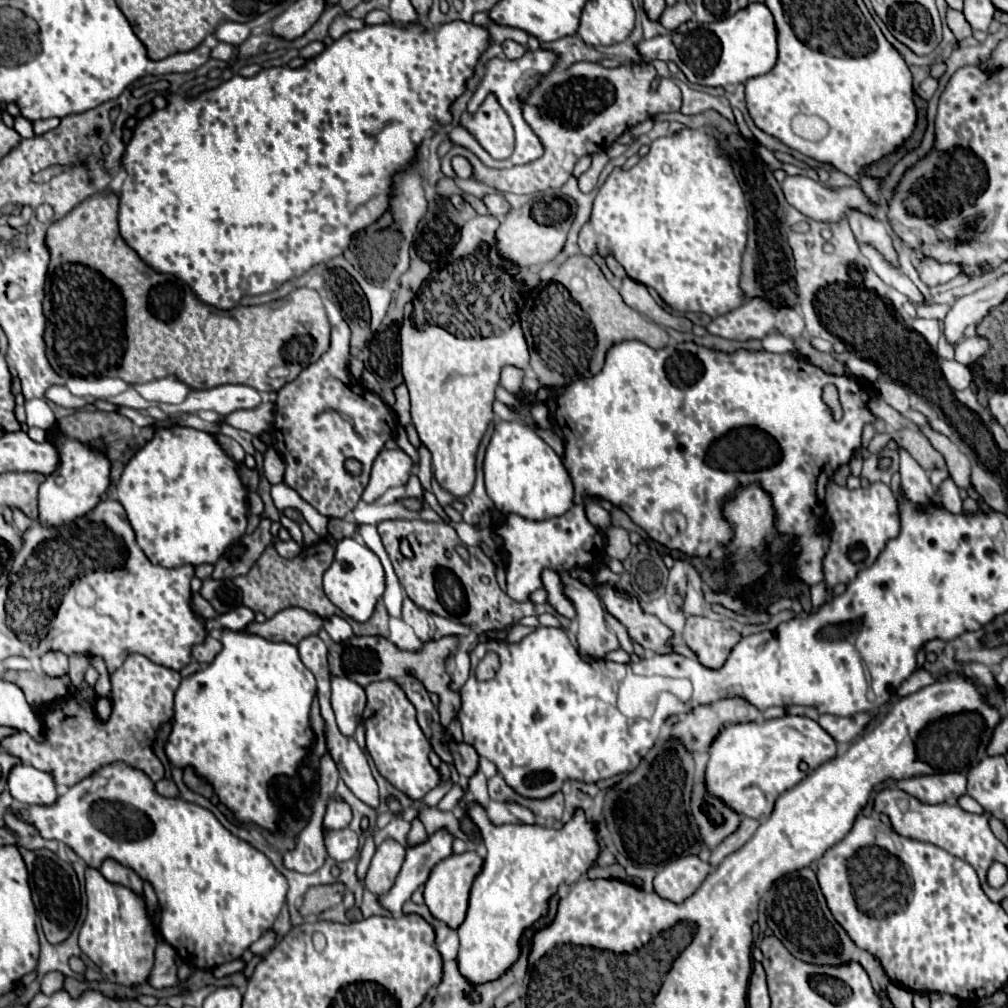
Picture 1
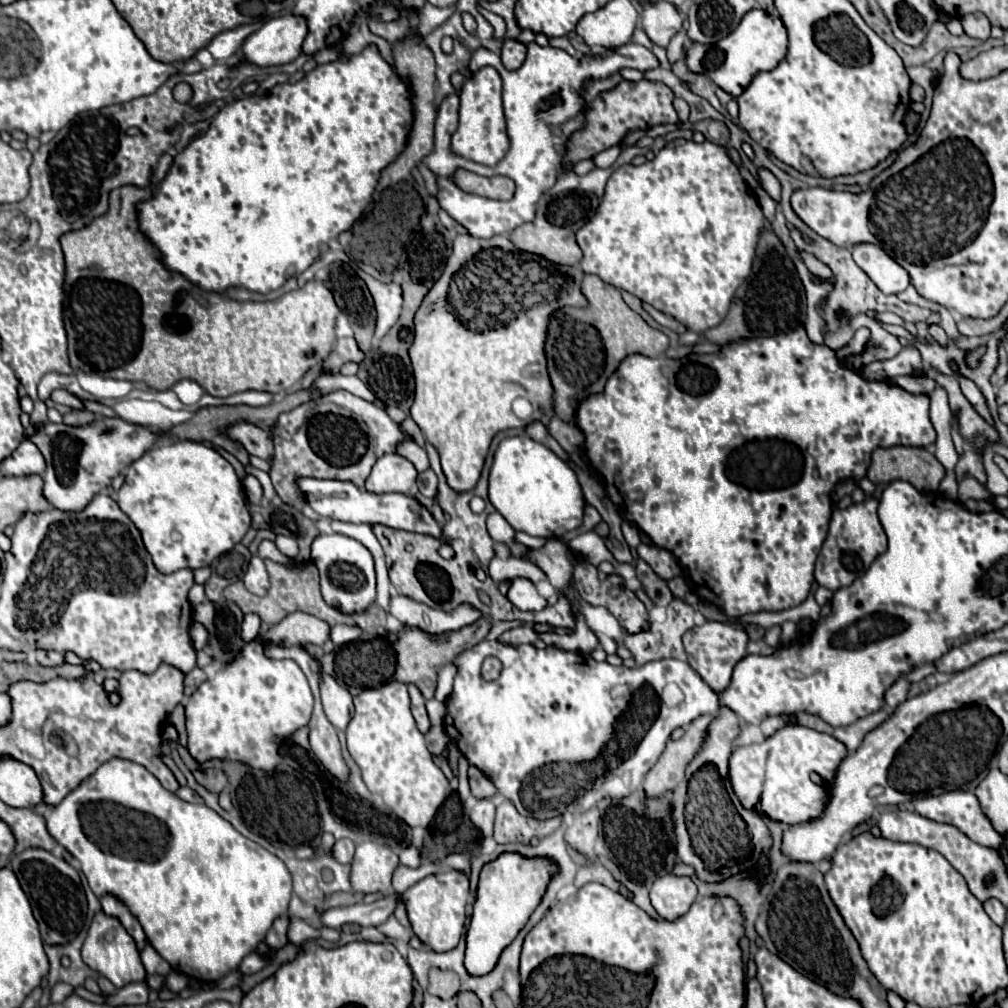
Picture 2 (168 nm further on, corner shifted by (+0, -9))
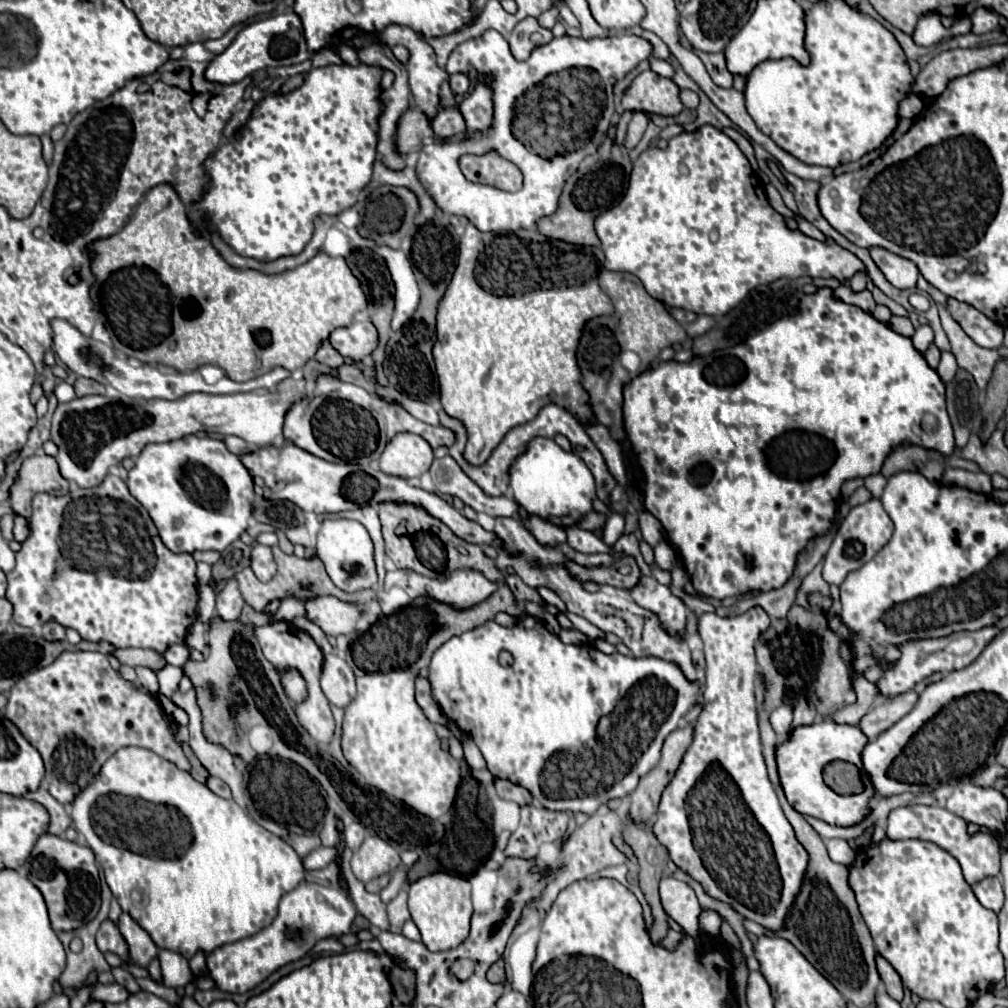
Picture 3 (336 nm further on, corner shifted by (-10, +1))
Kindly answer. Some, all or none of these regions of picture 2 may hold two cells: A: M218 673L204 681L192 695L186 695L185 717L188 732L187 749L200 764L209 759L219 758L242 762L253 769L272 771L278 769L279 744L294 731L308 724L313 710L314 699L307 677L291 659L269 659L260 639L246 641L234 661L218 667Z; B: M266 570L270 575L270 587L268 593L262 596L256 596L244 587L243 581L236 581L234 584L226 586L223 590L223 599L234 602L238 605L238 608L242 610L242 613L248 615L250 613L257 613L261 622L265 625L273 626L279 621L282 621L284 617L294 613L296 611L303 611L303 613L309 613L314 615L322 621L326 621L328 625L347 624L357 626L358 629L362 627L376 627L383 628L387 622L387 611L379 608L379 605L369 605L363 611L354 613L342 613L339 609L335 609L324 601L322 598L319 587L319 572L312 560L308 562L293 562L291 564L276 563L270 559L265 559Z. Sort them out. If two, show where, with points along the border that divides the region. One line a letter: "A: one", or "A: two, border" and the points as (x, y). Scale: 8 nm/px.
A: one
B: one

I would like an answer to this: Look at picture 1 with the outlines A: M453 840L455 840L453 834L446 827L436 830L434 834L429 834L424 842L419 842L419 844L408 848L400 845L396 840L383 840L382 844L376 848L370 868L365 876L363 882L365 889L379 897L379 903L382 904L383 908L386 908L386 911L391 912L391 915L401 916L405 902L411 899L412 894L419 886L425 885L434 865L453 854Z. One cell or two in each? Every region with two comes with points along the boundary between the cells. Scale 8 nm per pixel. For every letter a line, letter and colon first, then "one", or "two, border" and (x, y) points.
A: two, border (406, 848), (394, 883), (386, 892), (378, 896)

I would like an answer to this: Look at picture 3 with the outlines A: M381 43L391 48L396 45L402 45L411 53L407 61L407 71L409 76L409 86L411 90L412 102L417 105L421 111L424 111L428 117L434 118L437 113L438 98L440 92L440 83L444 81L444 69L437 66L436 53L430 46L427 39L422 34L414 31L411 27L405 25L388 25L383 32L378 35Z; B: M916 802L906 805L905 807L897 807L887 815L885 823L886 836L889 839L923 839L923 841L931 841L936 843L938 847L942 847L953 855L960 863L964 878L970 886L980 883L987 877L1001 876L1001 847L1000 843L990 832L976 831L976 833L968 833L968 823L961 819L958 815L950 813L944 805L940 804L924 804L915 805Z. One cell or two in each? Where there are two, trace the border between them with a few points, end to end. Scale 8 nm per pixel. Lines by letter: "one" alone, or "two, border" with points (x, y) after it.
A: one
B: one

